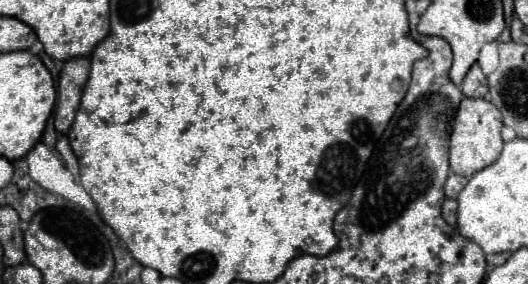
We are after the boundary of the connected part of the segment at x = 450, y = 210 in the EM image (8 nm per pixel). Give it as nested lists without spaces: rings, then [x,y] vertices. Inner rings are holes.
[[[446,198],[444,206],[442,206],[442,216],[450,226],[456,226],[456,208],[458,208],[458,202]]]

